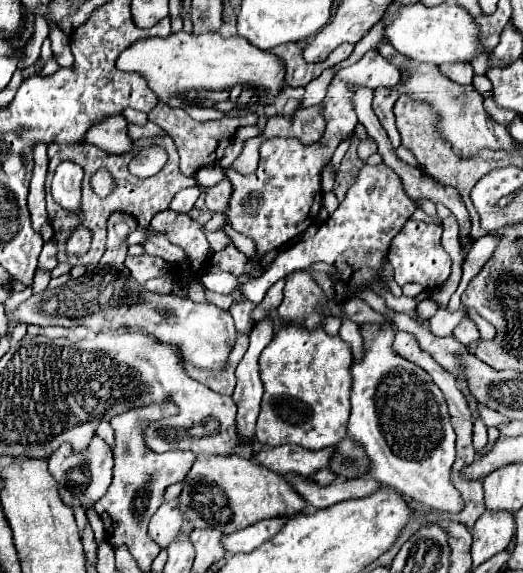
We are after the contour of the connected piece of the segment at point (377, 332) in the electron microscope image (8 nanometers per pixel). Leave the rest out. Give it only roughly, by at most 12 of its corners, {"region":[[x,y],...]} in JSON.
{"region":[[361,323],[347,437],[367,477],[443,511],[455,431],[431,375]]}

